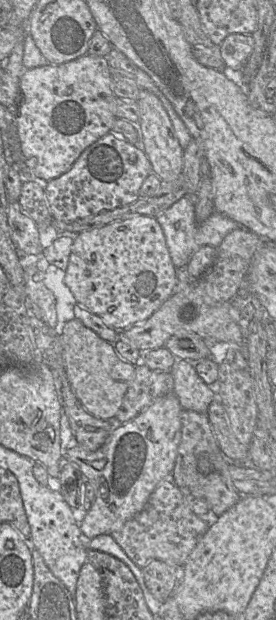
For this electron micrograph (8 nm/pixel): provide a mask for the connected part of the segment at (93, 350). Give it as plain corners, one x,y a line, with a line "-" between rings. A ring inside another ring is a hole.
76,318
64,325
61,338
67,378
76,397
94,417
115,421
123,397
134,380
134,365
119,357
114,344
100,338

